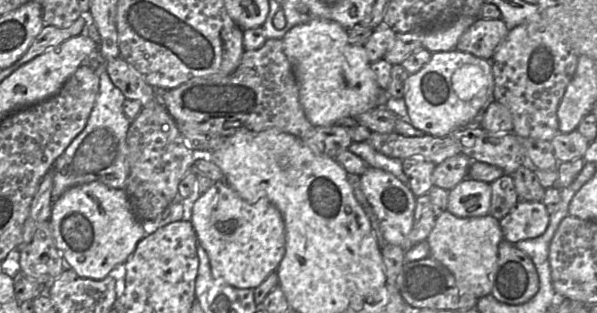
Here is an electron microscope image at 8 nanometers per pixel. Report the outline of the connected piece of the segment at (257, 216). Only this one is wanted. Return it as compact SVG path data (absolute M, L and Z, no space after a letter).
M224 181L214 183L193 206L190 222L200 245L206 251L214 278L239 289L258 287L277 267L285 254L285 227L279 210L266 198L248 203Z

